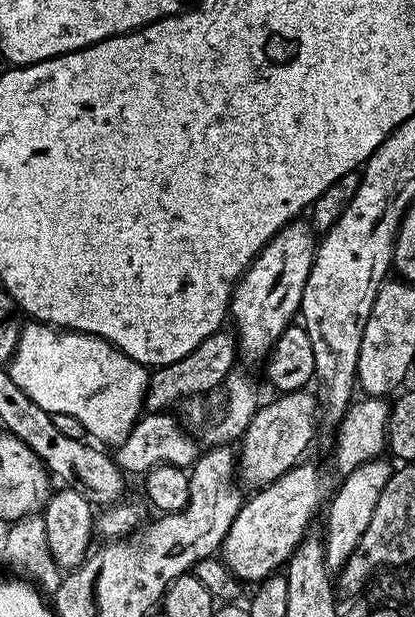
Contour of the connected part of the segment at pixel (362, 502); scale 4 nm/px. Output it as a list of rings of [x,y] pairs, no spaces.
[[[384,457],[371,459],[339,480],[340,488],[327,504],[328,520],[325,521],[324,527],[322,526],[324,552],[329,568],[346,567],[354,549],[358,549],[358,541],[362,541],[362,533],[366,533],[370,517],[374,517],[374,505],[378,505],[378,497],[382,497],[382,489],[386,489],[386,481],[390,481],[394,470],[393,464],[388,464],[386,460]]]

